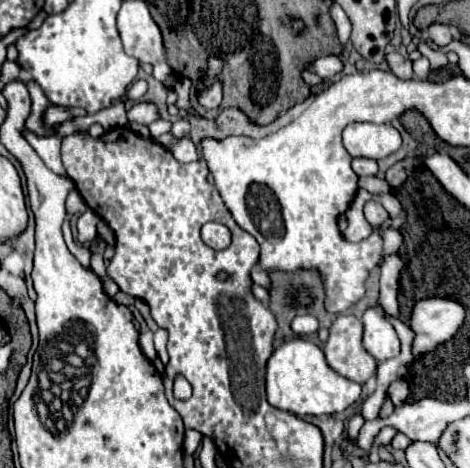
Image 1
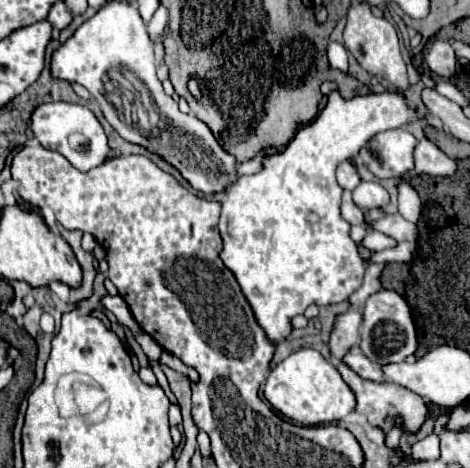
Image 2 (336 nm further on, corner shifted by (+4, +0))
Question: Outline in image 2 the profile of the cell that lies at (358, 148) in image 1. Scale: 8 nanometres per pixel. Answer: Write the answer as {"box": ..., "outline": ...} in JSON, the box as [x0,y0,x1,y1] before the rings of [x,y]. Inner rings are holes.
{"box":[362,129,416,179],"outline":[[[388,129],[374,135],[362,149],[364,165],[380,179],[402,177],[414,167],[412,151],[416,139],[406,129]]]}

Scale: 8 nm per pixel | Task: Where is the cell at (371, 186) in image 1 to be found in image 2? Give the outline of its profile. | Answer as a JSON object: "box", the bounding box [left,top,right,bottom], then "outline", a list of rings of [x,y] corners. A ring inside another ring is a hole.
{"box":[342,190,364,225],"outline":[[[344,190],[342,195],[342,217],[352,225],[362,225],[364,223],[364,213],[356,207],[349,190]]]}

